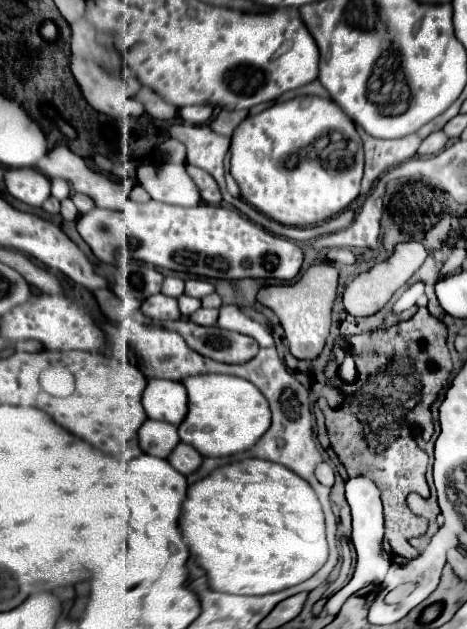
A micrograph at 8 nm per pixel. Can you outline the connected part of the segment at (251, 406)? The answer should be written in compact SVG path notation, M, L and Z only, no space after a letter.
M205 373L185 377L181 383L189 395L189 411L177 427L179 437L205 457L223 457L245 451L253 447L271 425L269 403L251 381L235 375Z

